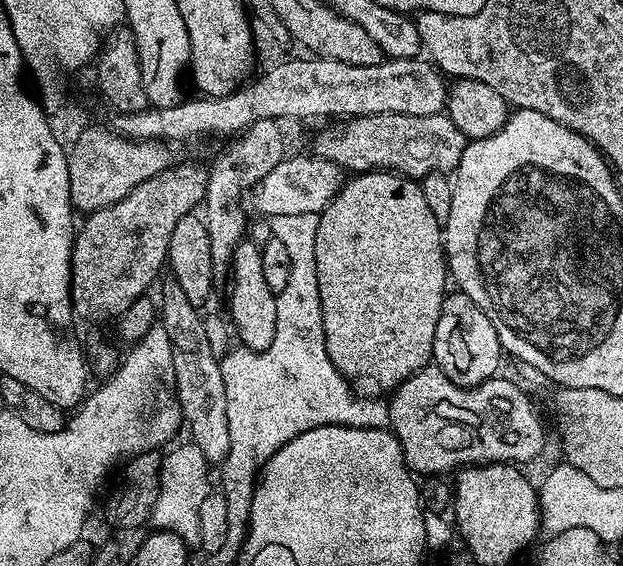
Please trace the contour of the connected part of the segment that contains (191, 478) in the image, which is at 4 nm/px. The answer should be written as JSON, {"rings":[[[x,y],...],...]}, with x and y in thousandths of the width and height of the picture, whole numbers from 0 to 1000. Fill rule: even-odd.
{"rings":[[[297,779],[279,793],[273,804],[266,802],[258,813],[258,862],[249,878],[249,892],[242,912],[242,924],[250,936],[279,938],[300,963],[315,961],[319,954],[319,898],[326,892],[326,878],[332,878],[339,866],[335,855],[335,830],[339,820],[327,811],[326,800],[308,779]]]}

